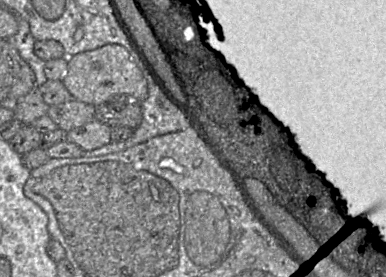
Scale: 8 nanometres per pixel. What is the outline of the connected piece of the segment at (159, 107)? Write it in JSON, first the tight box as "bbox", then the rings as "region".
{"bbox":[80,63,193,157],"region":[[[142,63],[146,73],[148,93],[141,102],[142,121],[133,134],[125,141],[110,142],[100,148],[84,150],[80,157],[100,156],[123,151],[151,138],[178,132],[193,126],[190,116],[181,109],[156,83]]]}

